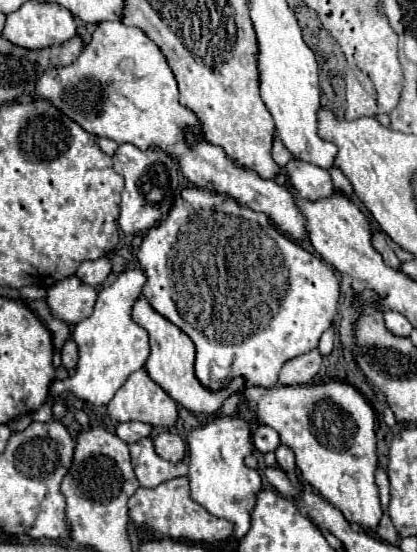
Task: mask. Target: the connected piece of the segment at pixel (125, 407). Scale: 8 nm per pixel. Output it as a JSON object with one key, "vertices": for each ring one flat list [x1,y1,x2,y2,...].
{"vertices":[[138,369,116,391,114,399,108,405,108,415,114,421,142,421,152,427,166,427,168,429,178,421,178,403,160,385,156,385,144,369]]}

